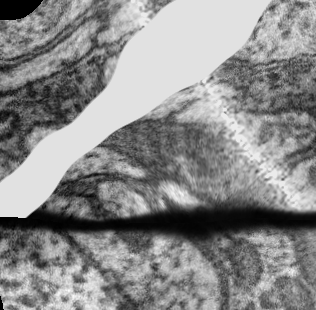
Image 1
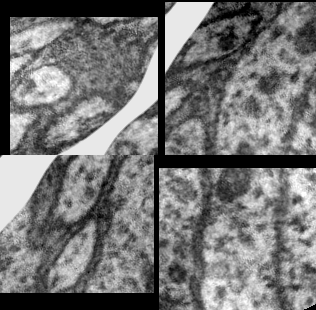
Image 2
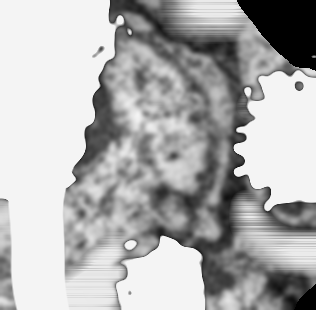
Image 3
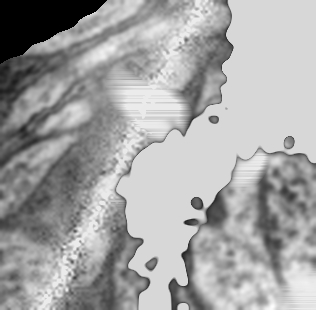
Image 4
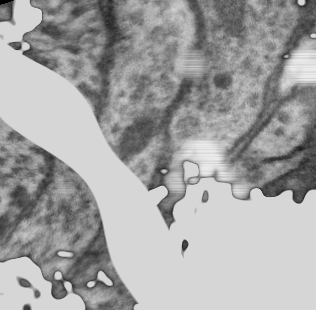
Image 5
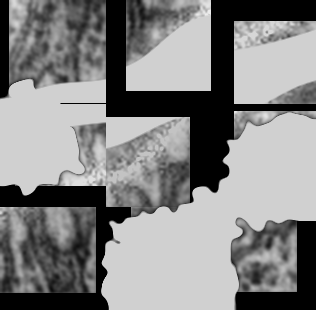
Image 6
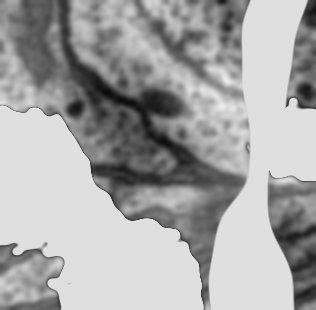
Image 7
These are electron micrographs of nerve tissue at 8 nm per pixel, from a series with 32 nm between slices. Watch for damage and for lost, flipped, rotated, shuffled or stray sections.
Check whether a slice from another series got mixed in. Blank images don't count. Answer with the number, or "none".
3

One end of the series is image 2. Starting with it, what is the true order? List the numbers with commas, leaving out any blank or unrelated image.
2, 5, 7, 1, 4, 6

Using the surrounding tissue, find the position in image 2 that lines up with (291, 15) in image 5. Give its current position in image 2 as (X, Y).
(97, 288)

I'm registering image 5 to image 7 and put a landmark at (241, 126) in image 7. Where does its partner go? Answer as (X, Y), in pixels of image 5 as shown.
(55, 219)

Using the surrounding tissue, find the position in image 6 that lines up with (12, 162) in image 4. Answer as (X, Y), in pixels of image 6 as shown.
(80, 53)

